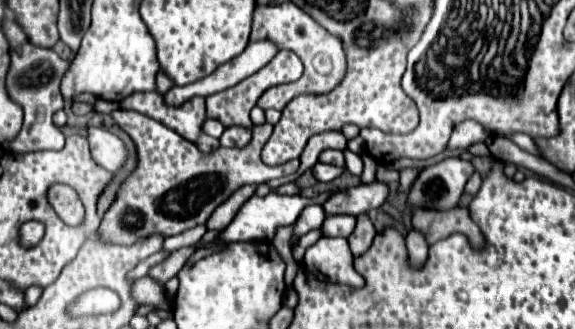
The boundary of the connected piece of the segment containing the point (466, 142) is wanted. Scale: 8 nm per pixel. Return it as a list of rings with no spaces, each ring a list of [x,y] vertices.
[[[466,120],[466,122],[460,122],[454,128],[452,138],[448,142],[448,150],[458,152],[458,150],[468,148],[474,142],[480,142],[480,140],[486,140],[486,134],[484,134],[482,126],[478,126],[478,122],[474,122],[474,120]]]

